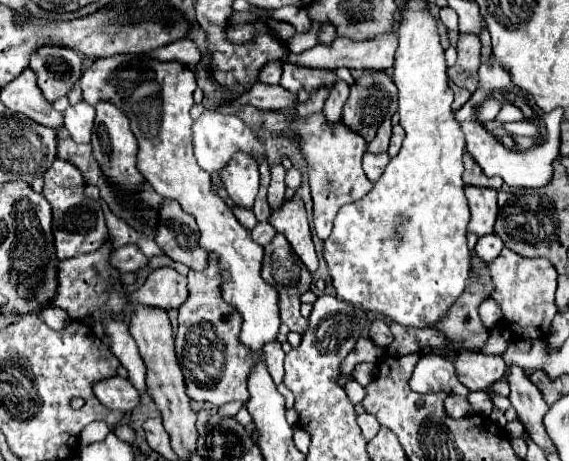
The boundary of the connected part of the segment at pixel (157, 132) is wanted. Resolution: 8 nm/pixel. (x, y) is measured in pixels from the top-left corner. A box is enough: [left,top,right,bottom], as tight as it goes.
[79,54,281,352]

